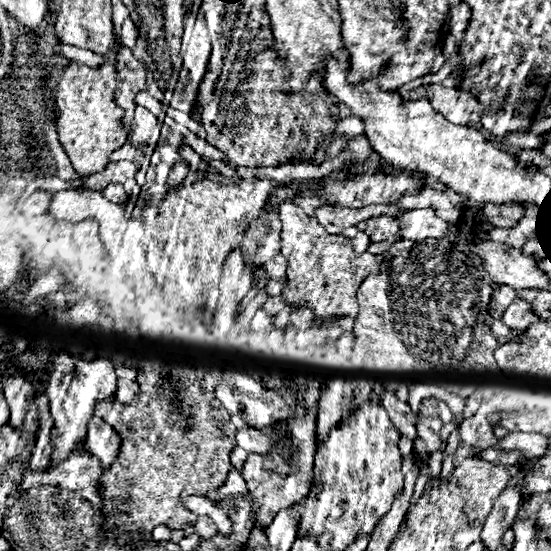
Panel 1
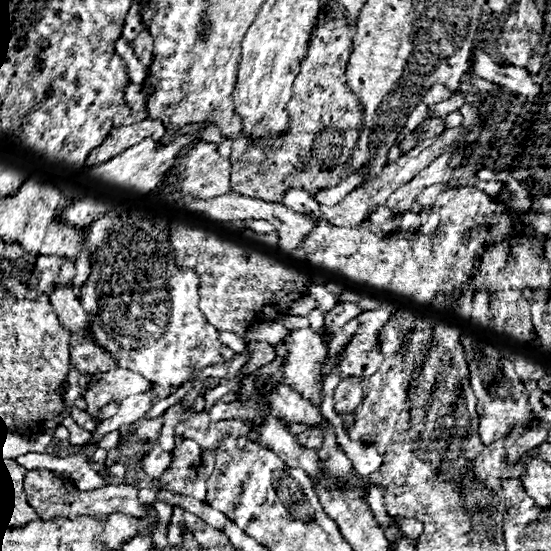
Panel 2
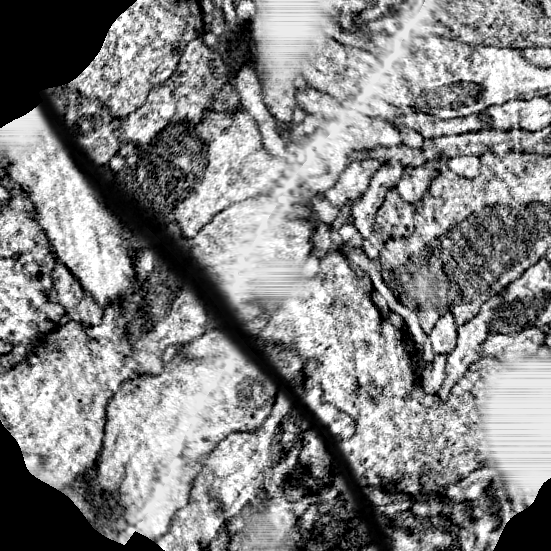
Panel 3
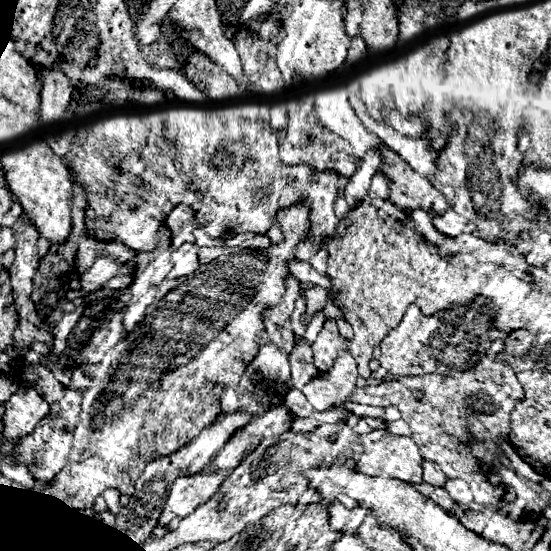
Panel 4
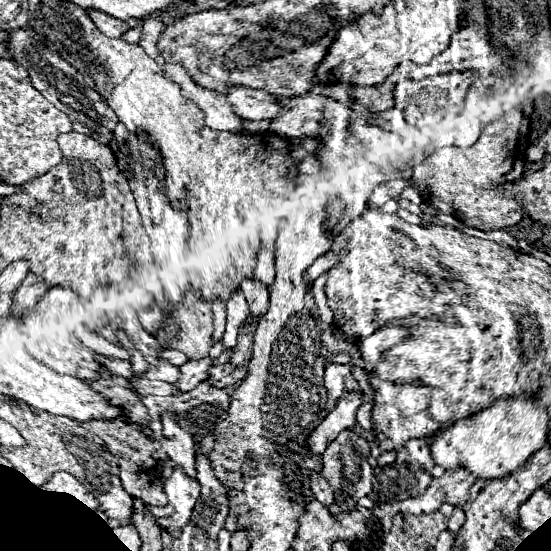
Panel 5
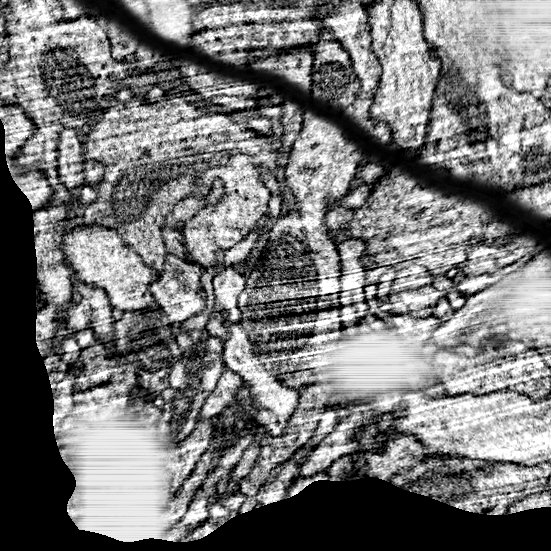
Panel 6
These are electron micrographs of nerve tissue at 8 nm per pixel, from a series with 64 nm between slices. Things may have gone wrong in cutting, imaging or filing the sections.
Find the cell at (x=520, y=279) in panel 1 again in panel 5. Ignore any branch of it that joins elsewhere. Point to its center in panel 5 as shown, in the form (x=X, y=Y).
(x=219, y=118)

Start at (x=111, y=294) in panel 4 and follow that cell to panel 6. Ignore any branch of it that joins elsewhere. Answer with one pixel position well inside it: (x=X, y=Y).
(x=198, y=372)

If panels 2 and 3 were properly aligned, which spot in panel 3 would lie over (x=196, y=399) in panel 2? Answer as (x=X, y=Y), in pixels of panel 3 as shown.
(x=290, y=122)

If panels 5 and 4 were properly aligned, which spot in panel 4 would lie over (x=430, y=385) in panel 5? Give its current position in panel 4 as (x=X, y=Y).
(x=123, y=230)

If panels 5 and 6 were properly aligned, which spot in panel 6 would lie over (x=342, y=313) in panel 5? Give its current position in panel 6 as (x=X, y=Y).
(x=243, y=219)

